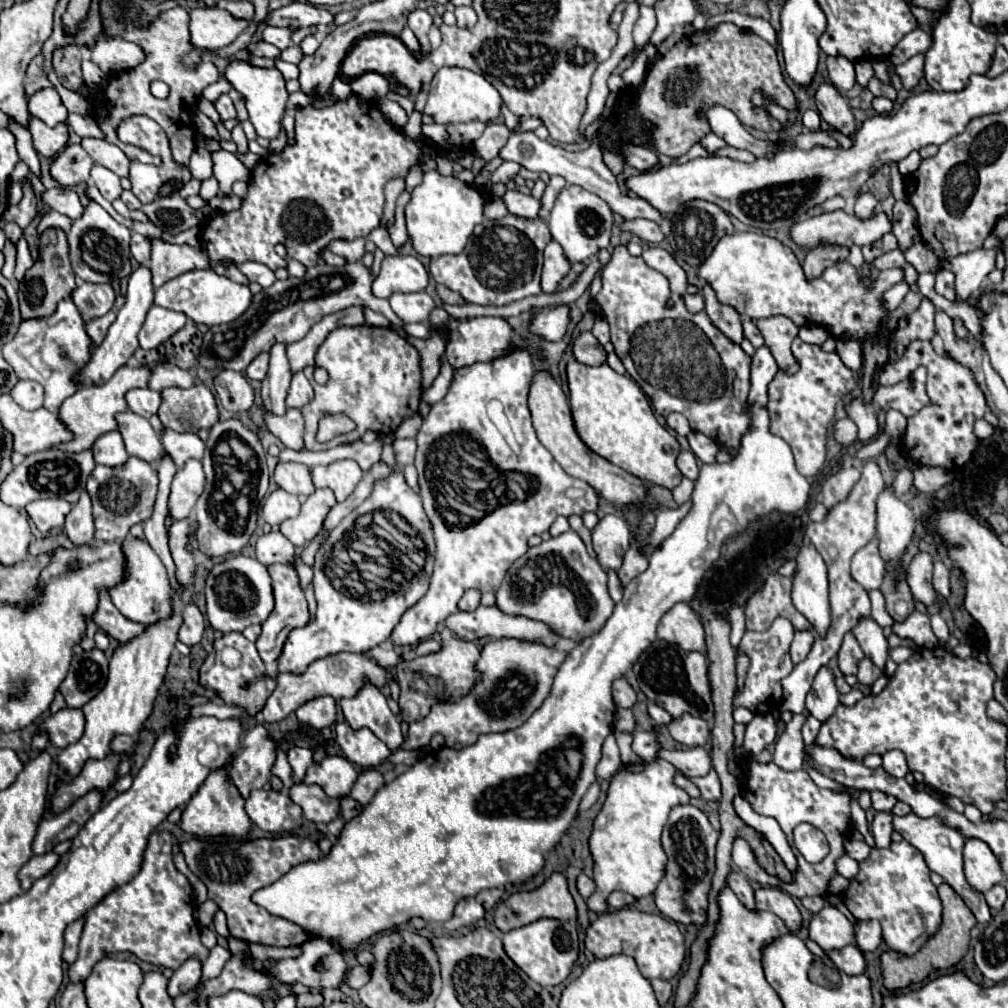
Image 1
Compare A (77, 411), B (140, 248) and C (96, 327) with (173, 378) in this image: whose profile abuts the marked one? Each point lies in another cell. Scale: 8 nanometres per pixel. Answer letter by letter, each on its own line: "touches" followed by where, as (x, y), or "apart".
A: touches (149, 376)
B: apart
C: apart

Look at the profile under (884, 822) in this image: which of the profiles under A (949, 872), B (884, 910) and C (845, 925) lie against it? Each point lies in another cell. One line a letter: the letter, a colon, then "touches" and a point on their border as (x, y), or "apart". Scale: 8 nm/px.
A: touches (892, 823)
B: touches (884, 847)
C: apart

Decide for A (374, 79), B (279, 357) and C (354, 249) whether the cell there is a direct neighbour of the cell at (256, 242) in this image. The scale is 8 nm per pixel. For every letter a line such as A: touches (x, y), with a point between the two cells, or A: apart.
A: touches (363, 98)
B: apart
C: touches (345, 239)

